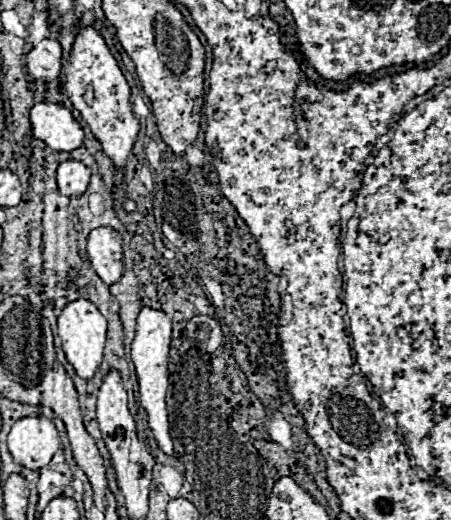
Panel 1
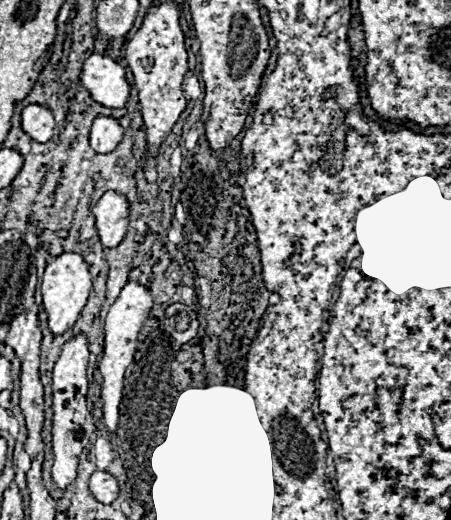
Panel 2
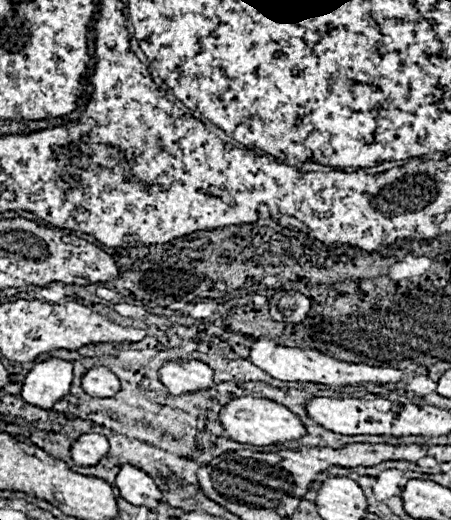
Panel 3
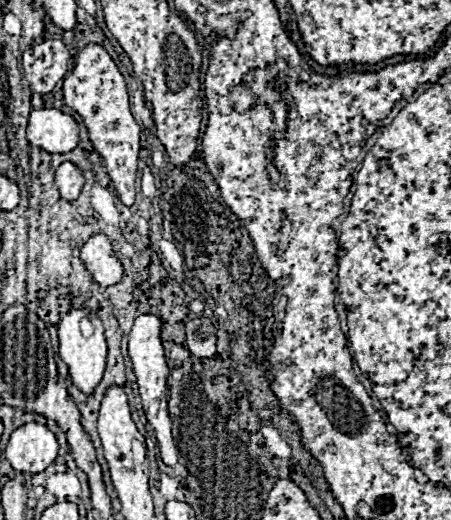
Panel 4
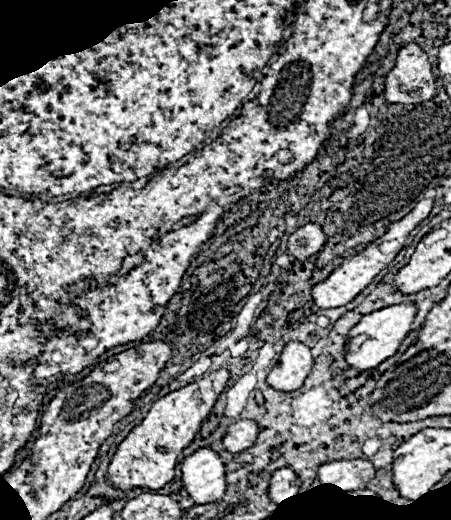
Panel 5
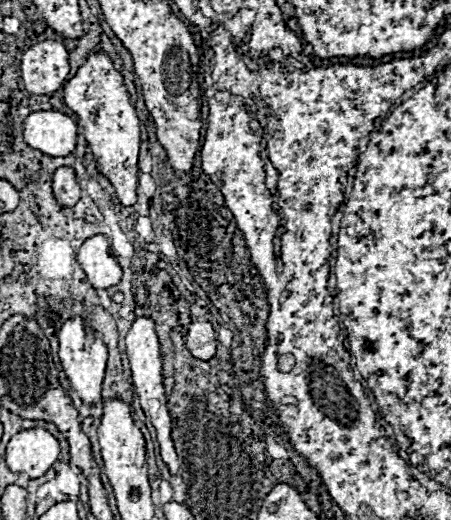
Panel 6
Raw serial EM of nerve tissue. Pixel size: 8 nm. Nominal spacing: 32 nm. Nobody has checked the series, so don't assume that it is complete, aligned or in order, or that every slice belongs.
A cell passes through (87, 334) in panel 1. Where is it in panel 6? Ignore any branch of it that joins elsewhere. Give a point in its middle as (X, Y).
(84, 359)

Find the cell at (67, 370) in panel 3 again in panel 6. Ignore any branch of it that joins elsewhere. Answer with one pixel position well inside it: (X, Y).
(51, 132)

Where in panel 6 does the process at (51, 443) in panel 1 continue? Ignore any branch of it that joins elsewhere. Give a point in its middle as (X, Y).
(34, 451)

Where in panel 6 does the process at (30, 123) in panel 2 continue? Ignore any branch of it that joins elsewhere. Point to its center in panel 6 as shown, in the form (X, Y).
(1, 197)

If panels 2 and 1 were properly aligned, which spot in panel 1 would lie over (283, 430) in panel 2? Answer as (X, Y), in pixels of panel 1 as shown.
(333, 403)

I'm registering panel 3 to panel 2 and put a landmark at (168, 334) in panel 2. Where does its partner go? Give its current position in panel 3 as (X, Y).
(299, 318)

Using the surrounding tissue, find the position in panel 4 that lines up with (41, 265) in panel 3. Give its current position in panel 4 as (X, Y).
(163, 86)

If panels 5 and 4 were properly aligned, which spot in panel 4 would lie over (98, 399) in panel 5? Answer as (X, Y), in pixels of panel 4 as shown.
(171, 80)

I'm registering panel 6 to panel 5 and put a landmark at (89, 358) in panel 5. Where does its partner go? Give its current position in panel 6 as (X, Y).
(211, 93)

